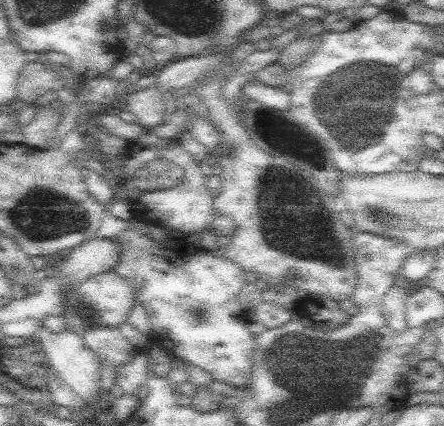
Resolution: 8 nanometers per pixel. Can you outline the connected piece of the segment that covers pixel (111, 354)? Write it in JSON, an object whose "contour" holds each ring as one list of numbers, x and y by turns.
{"contour":[[90,322,88,329,84,330,82,338,85,344,100,358,101,364,103,365,101,389,106,394,110,390,118,390,117,380,120,372,120,364,126,362,126,368,126,365,130,362,129,355,132,351,136,351,136,347,134,347,126,336,121,333,119,327,96,325,92,324,92,322]]}

